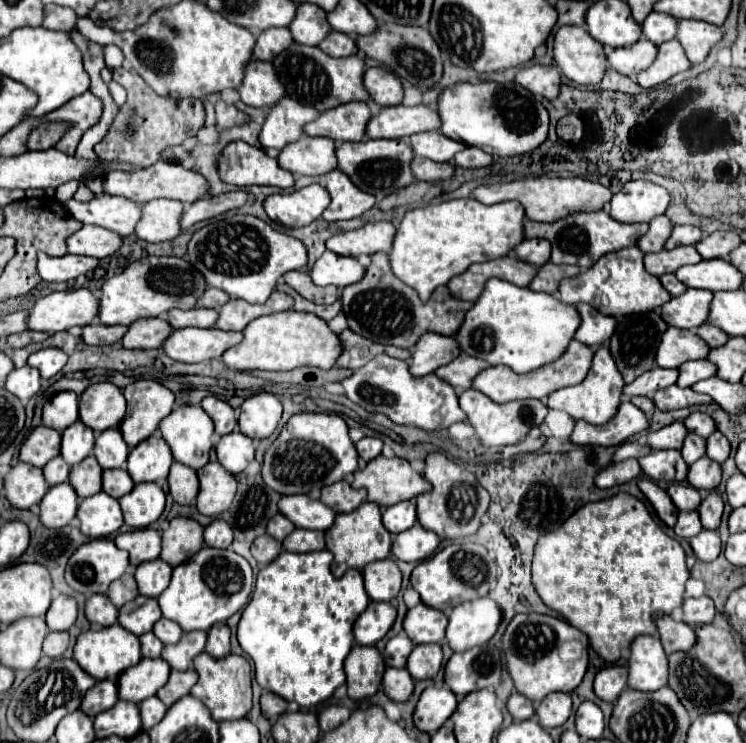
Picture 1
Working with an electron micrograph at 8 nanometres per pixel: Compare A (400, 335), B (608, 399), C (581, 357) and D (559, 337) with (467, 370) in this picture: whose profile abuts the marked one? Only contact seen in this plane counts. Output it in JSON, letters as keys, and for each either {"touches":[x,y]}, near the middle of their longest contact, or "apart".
{"A":"apart","B":"apart","C":{"touches":[478,374]},"D":{"touches":[477,357]}}

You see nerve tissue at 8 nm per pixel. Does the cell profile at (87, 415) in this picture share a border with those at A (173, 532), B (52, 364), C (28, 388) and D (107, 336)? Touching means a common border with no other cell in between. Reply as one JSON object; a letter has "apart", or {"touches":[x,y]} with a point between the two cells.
{"A":"apart","B":"apart","C":"apart","D":"apart"}

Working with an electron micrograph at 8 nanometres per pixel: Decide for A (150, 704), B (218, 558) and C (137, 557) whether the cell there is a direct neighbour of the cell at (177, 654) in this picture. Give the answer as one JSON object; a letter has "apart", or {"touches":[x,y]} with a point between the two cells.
{"A":"apart","B":{"touches":[195,630]},"C":"apart"}

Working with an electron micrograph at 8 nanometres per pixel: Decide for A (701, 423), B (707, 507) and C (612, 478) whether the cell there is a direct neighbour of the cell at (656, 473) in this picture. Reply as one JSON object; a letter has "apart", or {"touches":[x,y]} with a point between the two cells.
{"A":"apart","B":"apart","C":{"touches":[640,467]}}

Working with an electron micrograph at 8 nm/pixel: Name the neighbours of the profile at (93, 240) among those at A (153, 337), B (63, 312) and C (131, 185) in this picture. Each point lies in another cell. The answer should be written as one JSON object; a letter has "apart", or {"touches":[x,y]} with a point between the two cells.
{"A":"apart","B":"apart","C":"apart"}

